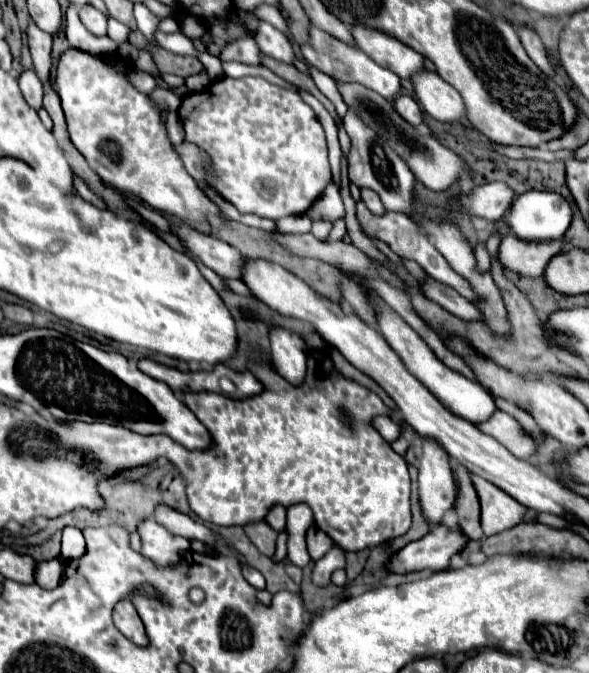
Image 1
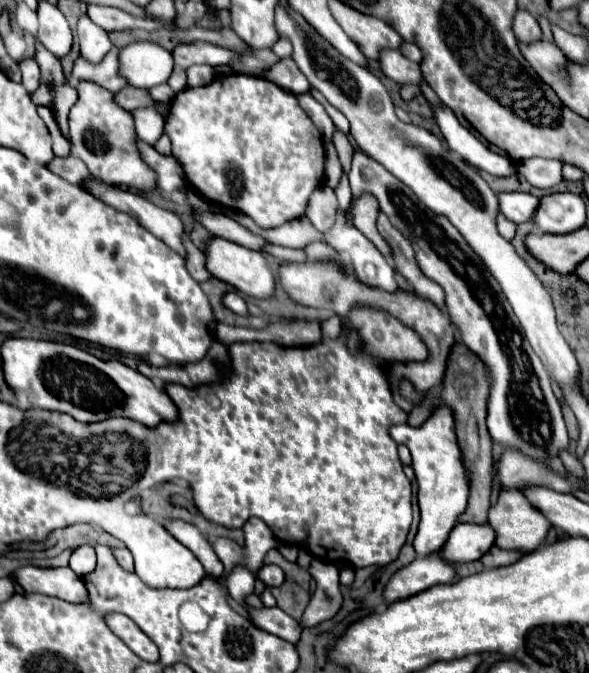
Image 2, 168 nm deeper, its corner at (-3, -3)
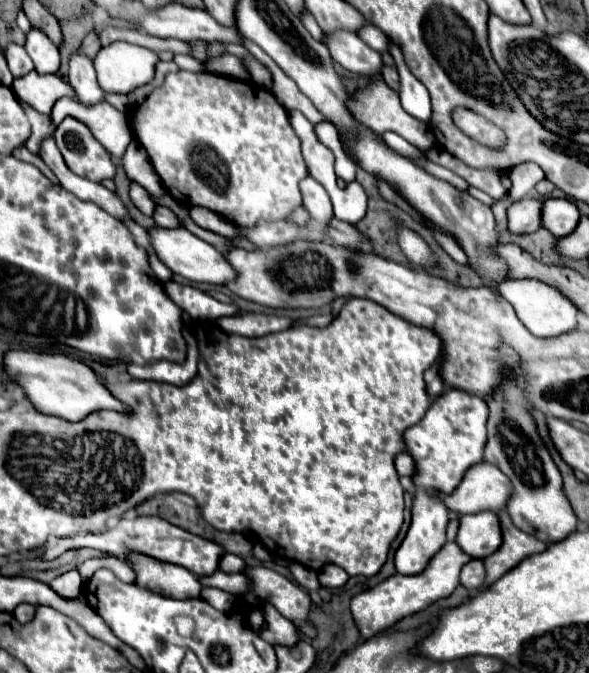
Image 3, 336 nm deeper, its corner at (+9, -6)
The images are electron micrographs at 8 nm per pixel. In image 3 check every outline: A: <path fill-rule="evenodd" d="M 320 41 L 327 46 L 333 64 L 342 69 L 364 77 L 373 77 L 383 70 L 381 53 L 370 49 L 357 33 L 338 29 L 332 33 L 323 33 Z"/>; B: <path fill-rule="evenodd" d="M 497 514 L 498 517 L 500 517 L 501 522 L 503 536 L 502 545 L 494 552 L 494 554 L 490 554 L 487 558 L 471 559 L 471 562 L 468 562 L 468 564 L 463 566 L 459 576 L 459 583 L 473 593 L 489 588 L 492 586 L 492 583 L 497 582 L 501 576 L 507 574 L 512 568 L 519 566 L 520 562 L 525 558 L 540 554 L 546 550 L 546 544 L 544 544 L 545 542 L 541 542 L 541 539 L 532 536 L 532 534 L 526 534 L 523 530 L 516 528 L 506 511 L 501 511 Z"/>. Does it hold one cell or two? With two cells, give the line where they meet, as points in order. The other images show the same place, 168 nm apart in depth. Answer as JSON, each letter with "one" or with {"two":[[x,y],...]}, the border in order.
{"A":"one","B":{"two":[[482,559],[485,576],[478,590]]}}

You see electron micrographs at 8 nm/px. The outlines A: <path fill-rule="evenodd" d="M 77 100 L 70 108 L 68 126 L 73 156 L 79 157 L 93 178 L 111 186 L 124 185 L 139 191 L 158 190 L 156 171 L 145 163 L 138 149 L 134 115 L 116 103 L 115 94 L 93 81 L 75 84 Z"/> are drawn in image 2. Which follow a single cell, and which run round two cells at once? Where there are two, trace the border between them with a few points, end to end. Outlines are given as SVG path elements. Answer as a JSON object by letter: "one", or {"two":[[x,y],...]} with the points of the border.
{"A":"one"}

